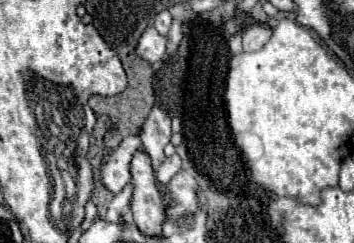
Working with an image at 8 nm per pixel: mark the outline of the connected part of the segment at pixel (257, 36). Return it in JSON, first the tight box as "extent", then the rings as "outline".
{"extent":[242,24,272,52],"outline":[[[266,24],[250,26],[242,36],[242,50],[254,52],[254,50],[262,48],[266,44],[266,40],[270,40],[270,32],[272,32],[272,28],[266,26]]]}

